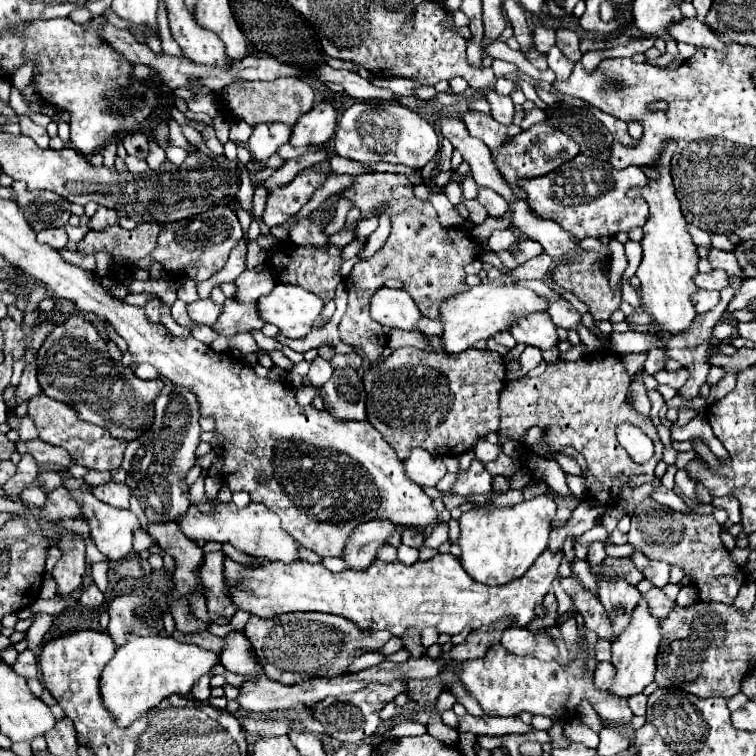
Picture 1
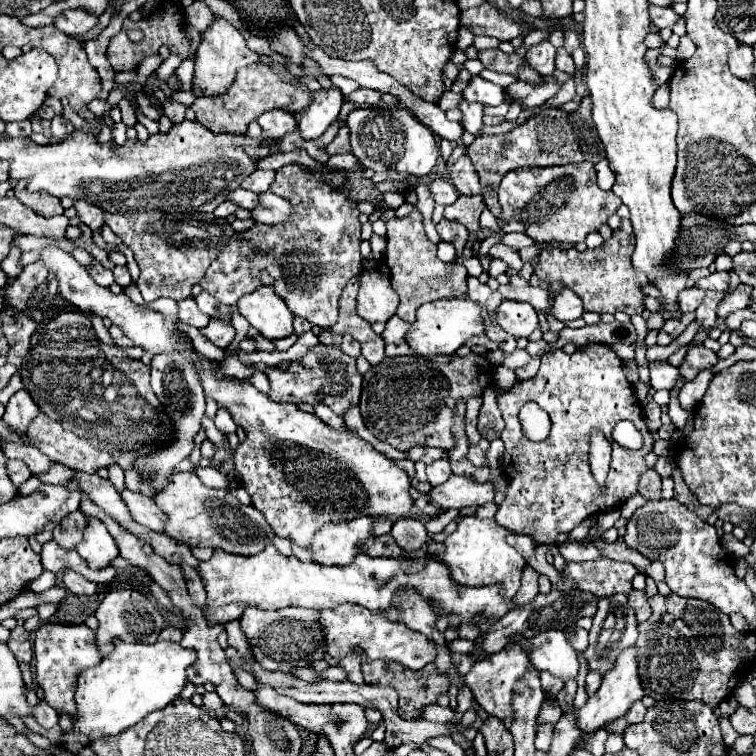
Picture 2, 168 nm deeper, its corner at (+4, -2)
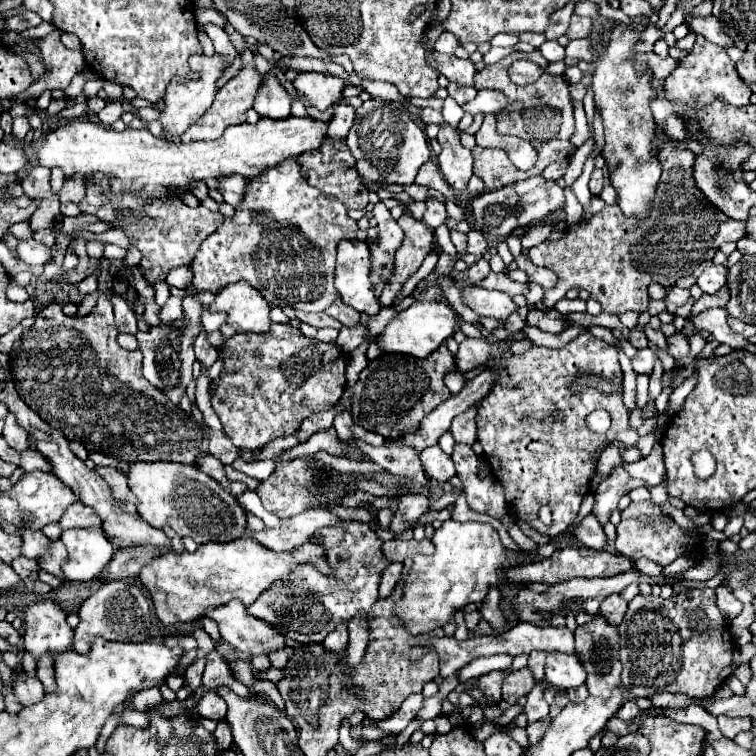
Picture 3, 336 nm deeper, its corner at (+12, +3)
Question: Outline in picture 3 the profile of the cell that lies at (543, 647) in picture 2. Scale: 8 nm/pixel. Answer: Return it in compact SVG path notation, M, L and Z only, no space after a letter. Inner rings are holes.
M550 652L546 654L546 680L552 682L556 688L568 690L584 684L586 672L576 656Z

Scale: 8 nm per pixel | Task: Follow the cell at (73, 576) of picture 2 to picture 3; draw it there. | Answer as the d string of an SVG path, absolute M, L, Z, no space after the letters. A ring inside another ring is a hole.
M56 540L56 542L52 542L50 552L48 552L46 556L38 558L38 564L40 564L42 570L50 572L52 576L56 576L56 578L60 578L60 580L66 580L66 578L64 578L64 572L62 572L64 558L68 558L68 556L66 556L66 548L64 548L64 544L62 544L60 540Z

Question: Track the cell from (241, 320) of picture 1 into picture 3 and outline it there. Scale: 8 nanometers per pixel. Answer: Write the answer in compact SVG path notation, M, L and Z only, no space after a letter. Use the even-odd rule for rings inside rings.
M202 330L202 332L196 336L196 340L194 340L194 350L196 350L196 358L198 358L204 366L212 366L212 364L216 362L216 358L218 358L218 348L208 342L208 332L206 332L206 330Z

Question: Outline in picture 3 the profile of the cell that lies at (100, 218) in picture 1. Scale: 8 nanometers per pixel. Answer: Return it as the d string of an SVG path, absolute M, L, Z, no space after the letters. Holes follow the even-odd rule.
M74 178L74 180L66 180L66 182L64 182L64 186L62 186L58 198L60 198L62 204L66 204L66 202L80 204L80 200L84 198L84 192L86 192L84 182L82 182L80 178Z

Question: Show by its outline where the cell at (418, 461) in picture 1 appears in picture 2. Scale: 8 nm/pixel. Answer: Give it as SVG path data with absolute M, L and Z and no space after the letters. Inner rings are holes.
M438 459L438 461L432 461L428 467L426 467L426 475L428 475L428 481L430 485L440 485L444 481L448 481L448 477L452 475L452 469L450 469L450 461L448 459Z

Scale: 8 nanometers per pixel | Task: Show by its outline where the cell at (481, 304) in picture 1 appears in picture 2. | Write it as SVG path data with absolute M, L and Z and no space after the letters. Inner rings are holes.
M438 299L432 303L424 303L416 311L416 321L406 333L406 343L418 355L452 355L458 347L464 345L464 341L480 333L484 333L484 325L478 303L470 299Z

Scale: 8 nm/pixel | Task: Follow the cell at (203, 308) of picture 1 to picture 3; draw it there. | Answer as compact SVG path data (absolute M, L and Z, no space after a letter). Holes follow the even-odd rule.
M170 296L166 306L160 310L160 318L162 322L174 322L174 320L180 320L184 316L184 308L182 308L182 298L178 296Z

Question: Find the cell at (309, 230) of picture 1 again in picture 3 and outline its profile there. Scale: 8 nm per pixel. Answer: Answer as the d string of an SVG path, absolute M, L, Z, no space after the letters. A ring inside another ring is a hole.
M230 176L230 178L220 178L218 182L220 182L220 184L218 184L218 190L220 190L220 192L224 190L224 194L222 194L224 200L226 200L230 206L238 208L240 202L244 200L246 190L248 190L248 180L246 180L246 178L240 178L240 176Z

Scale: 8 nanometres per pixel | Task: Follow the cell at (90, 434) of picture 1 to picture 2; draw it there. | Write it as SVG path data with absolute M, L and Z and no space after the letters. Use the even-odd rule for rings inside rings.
M40 413L28 427L28 439L54 463L66 465L76 471L96 473L100 467L110 467L114 461L108 453L94 449L88 441L72 431L62 429L58 423Z

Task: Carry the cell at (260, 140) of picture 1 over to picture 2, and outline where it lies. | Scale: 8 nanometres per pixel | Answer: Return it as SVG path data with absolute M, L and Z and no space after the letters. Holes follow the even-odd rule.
M276 109L276 111L268 111L264 115L258 117L258 123L262 125L262 137L268 139L280 139L286 133L296 129L296 115L288 113L284 109Z

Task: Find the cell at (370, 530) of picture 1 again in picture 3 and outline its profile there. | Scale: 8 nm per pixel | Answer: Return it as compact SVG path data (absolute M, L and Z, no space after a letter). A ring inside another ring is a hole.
M318 506L318 508L310 508L302 514L298 514L294 518L284 520L282 528L278 528L278 530L264 528L262 532L250 532L250 536L274 552L290 552L302 544L312 542L312 534L318 528L334 526L338 520L340 518L334 512Z

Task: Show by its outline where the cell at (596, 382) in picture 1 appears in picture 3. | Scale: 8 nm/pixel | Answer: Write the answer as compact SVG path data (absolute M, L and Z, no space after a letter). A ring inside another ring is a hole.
M590 332L580 334L576 340L568 342L564 348L552 350L552 348L530 348L528 352L520 356L512 356L510 352L498 352L488 340L464 340L460 344L460 350L456 354L456 362L478 362L476 366L482 366L484 362L490 362L490 366L498 368L498 378L488 394L488 398L482 402L478 410L478 442L484 448L484 458L486 464L490 466L492 474L496 480L502 484L504 494L506 494L506 504L512 510L512 516L530 524L540 534L546 534L550 538L562 534L578 516L580 504L590 490L590 480L596 470L594 454L608 446L618 432L630 428L630 414L622 402L622 370L618 364L616 348L604 340L594 338ZM590 372L598 380L604 380L606 384L612 386L612 392L602 392L600 388L588 386L582 392L574 390L574 382L580 374ZM602 408L612 416L612 428L608 430L606 436L596 438L586 430L586 416ZM540 506L550 506L552 510L552 526L546 526L538 518L538 508Z

